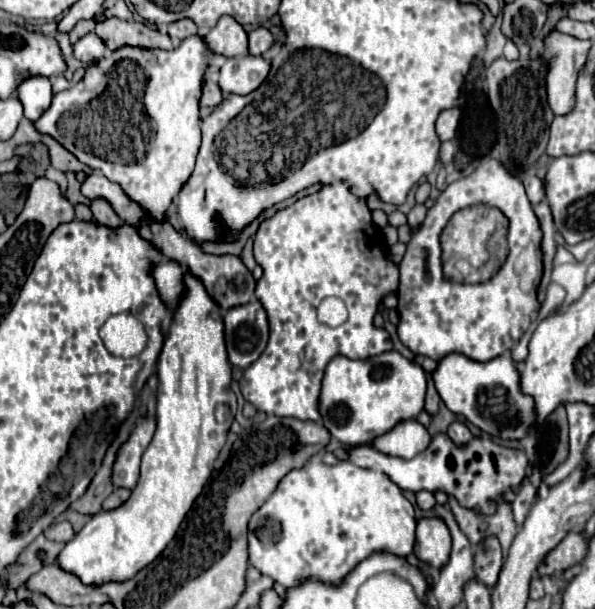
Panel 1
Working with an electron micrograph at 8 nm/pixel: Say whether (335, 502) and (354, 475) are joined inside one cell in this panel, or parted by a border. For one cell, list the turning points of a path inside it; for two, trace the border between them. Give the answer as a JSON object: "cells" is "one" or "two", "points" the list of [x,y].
{"cells":"one","points":[[351,493]]}

